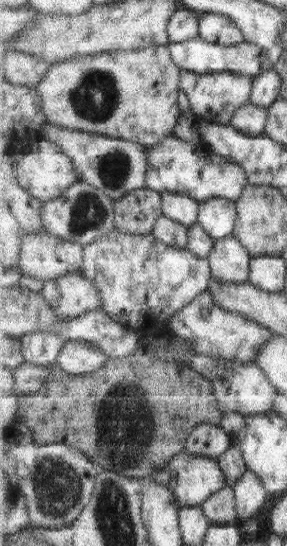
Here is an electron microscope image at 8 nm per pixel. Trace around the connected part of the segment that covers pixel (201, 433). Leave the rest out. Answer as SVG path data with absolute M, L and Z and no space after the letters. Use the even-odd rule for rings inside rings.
M206 423L196 428L188 443L191 453L220 459L234 446L234 440L226 428L212 423Z

